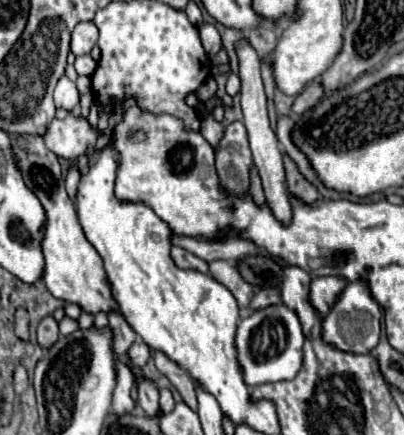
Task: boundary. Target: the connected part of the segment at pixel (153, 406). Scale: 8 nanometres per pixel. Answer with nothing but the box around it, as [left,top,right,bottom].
[138,381,160,417]

